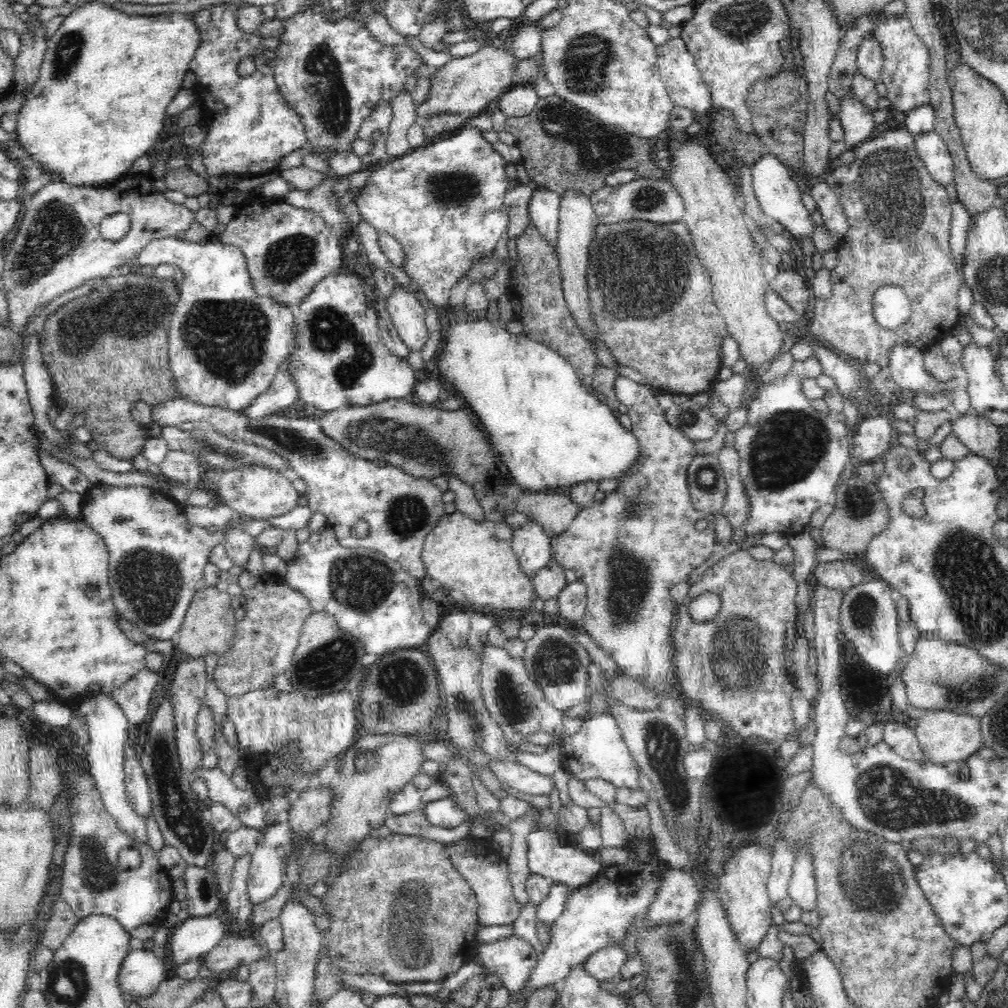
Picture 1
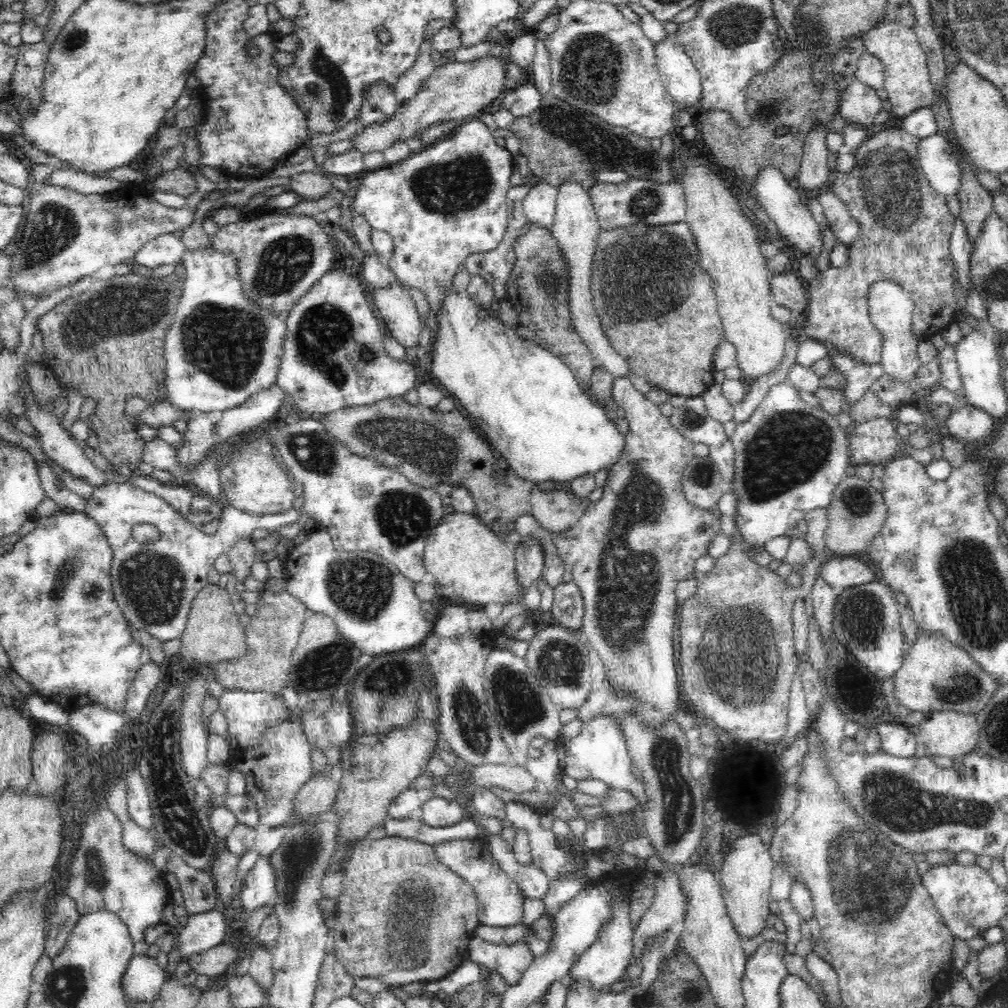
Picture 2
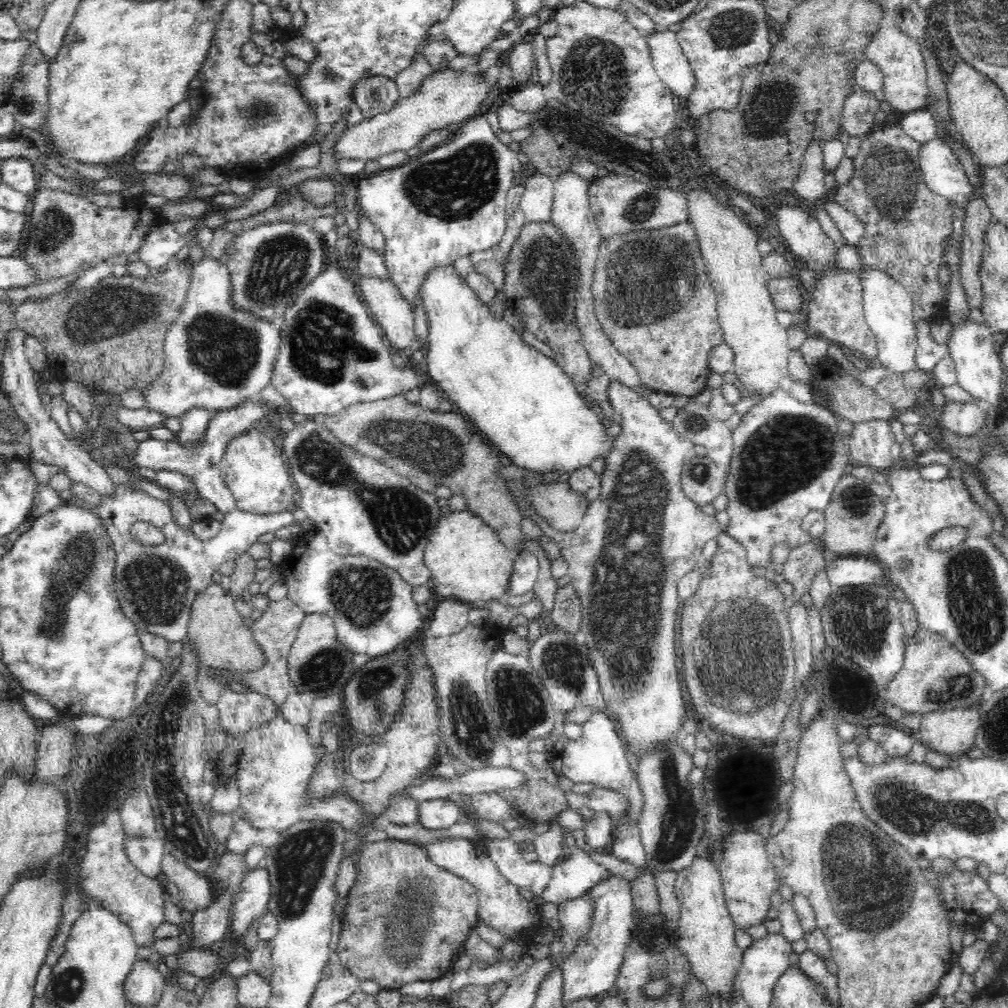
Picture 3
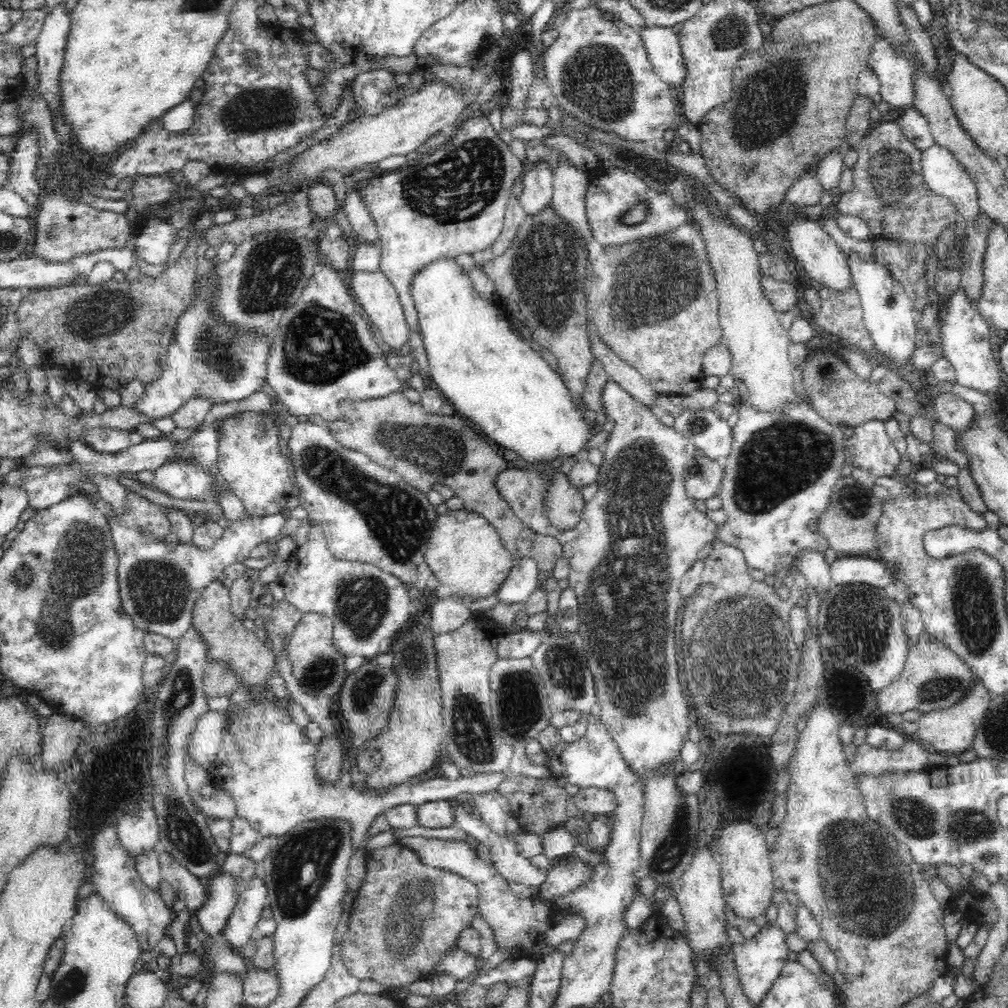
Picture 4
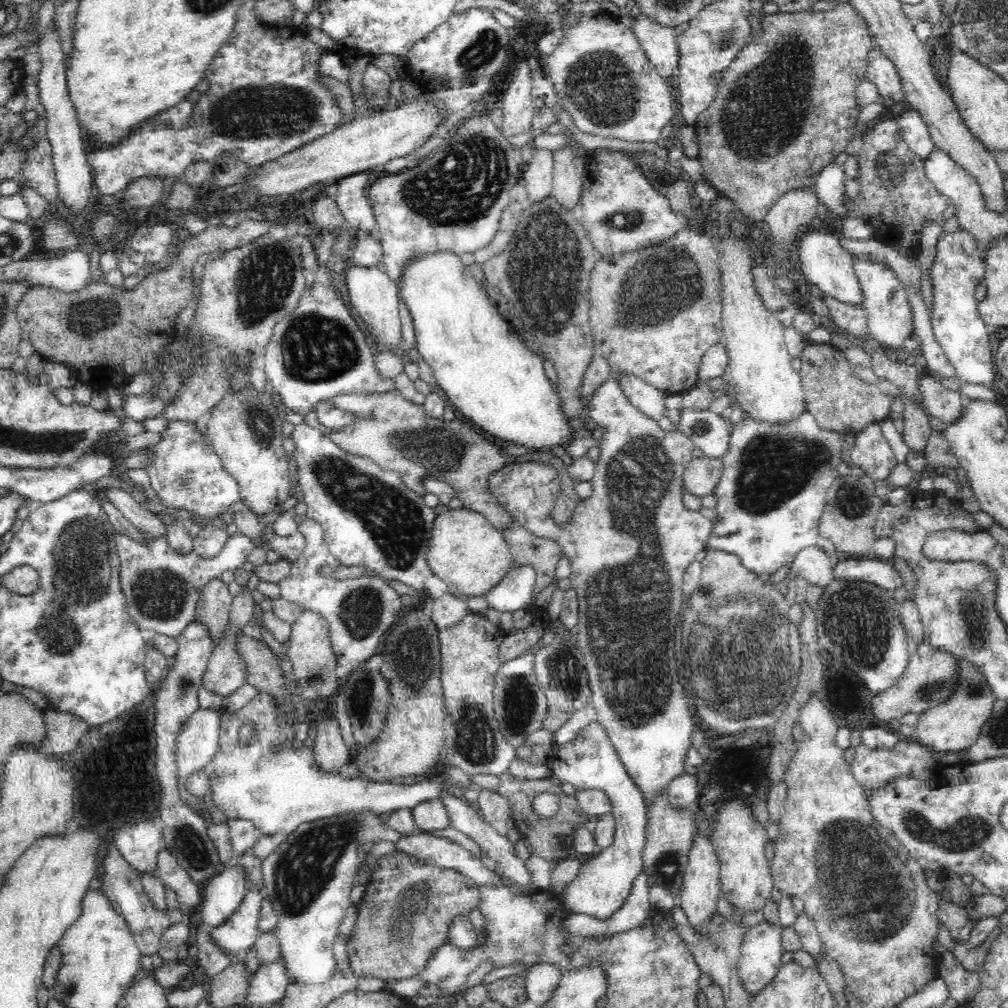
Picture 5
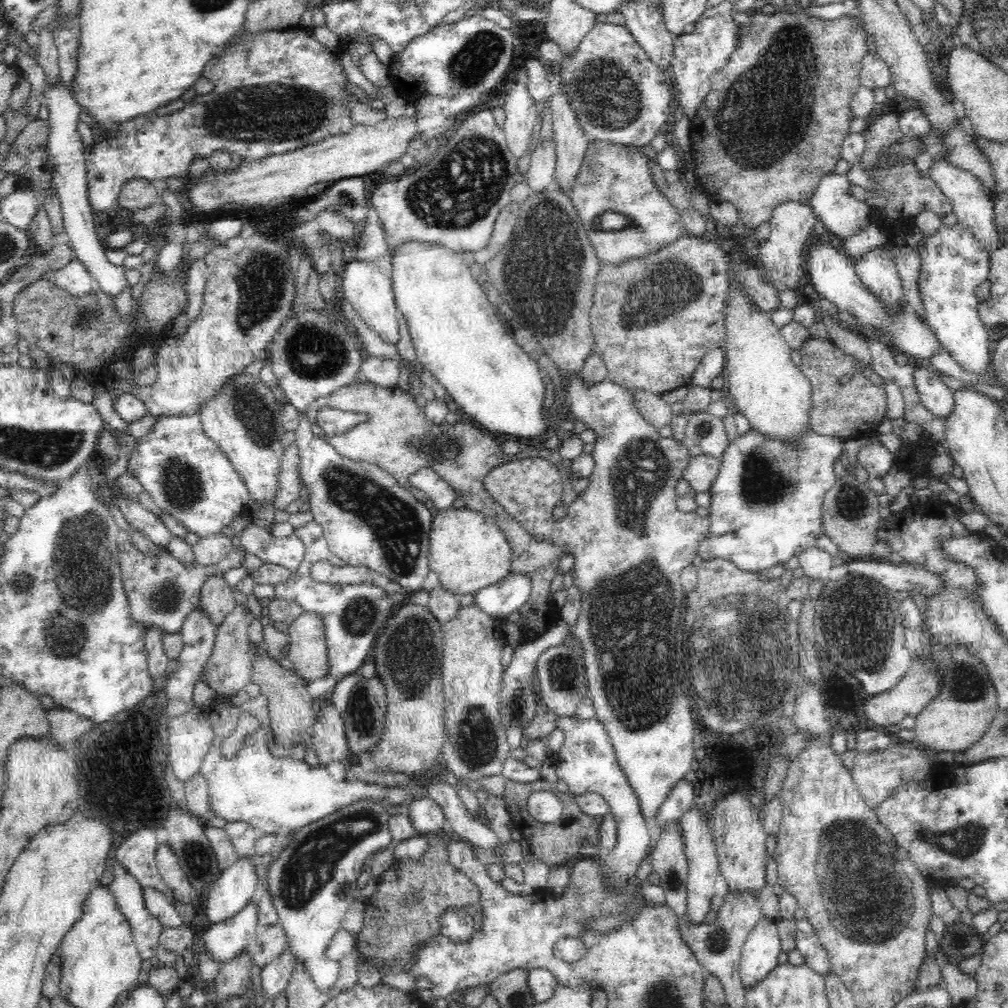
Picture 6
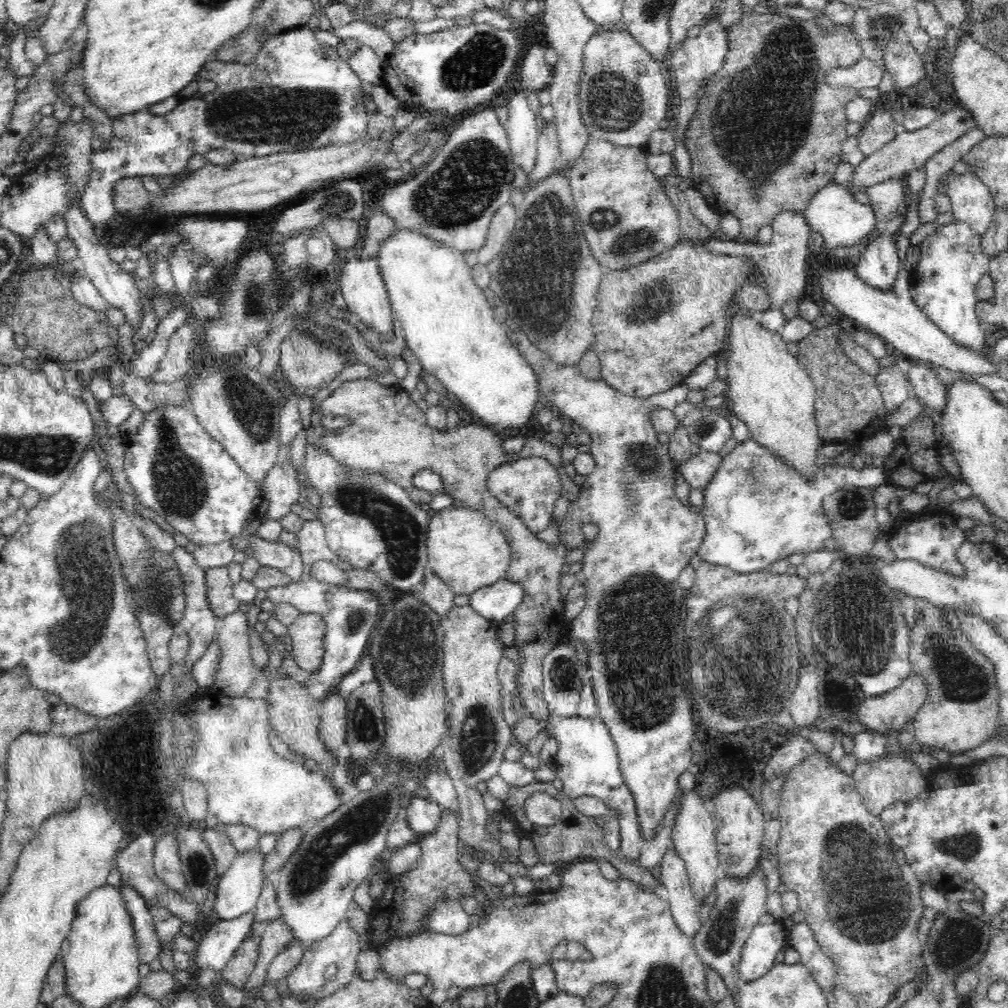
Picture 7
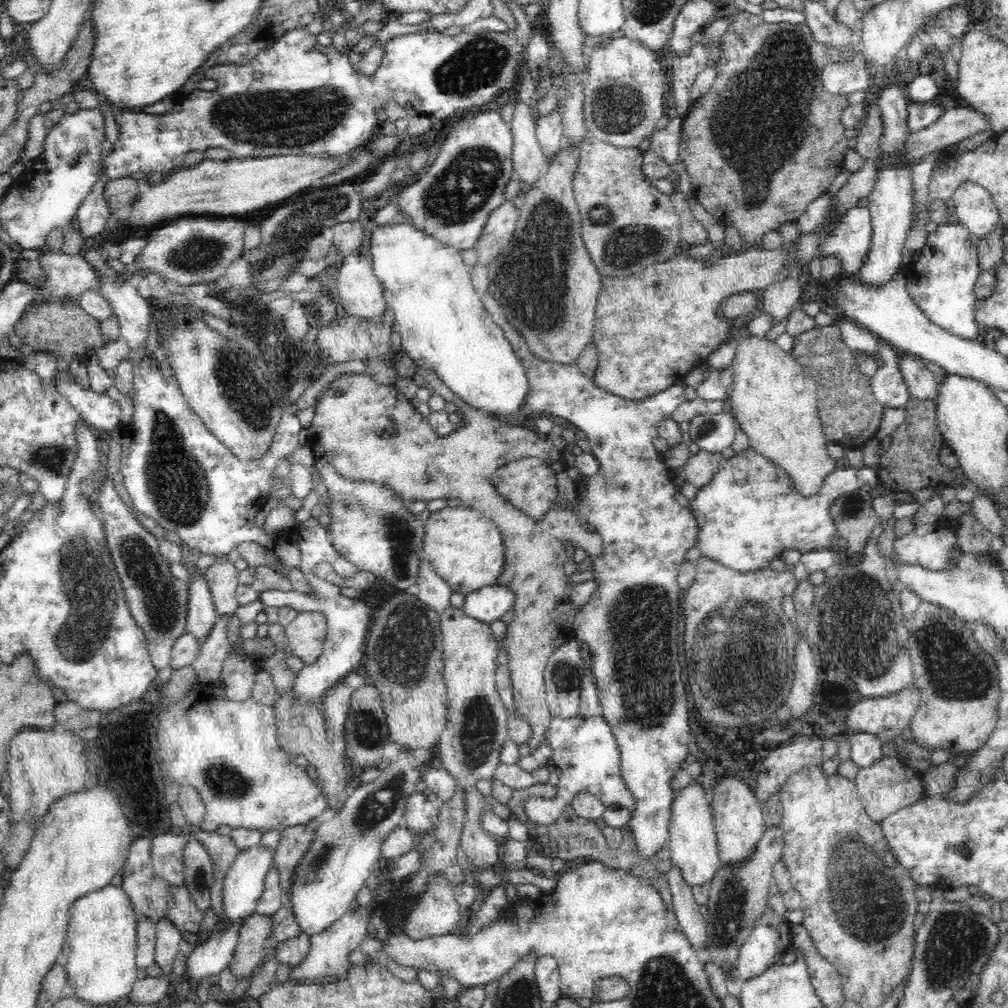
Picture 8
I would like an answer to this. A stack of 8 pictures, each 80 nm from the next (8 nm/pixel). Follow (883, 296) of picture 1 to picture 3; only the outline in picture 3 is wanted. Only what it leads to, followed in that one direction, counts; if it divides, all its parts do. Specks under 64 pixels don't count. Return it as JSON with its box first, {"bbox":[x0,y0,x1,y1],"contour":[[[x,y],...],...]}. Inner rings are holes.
{"bbox":[862,269,917,373],"contour":[[[878,269],[862,274],[863,309],[868,328],[877,340],[877,358],[887,372],[903,373],[916,369],[917,325],[912,320],[911,295],[892,277]]]}

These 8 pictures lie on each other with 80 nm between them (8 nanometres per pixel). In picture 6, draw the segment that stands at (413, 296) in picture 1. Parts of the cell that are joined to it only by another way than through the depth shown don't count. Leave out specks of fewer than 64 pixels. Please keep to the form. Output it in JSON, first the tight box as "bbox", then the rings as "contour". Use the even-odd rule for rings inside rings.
{"bbox":[341,259,399,344],"contour":[[[376,259],[372,262],[349,262],[343,270],[341,297],[350,302],[356,314],[364,322],[381,336],[384,342],[397,344],[399,341],[399,315],[395,303],[391,271],[386,266],[384,259]]]}

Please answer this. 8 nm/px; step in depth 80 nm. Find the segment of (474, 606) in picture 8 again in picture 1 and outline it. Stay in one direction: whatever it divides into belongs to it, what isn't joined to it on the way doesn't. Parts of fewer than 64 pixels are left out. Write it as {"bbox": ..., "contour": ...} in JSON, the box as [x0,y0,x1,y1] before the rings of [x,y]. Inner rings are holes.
{"bbox":[512,520,553,578],"contour":[[[530,520],[520,530],[513,530],[512,549],[521,568],[532,578],[553,556],[551,537],[546,536],[543,526]]]}

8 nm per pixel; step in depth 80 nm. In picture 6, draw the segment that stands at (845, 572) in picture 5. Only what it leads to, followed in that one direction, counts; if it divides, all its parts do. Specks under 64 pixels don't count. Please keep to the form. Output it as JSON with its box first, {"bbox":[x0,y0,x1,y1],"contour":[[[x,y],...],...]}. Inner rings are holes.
{"bbox":[846,559,940,595],"contour":[[[846,559],[848,565],[848,575],[864,575],[878,581],[884,588],[893,592],[906,590],[910,595],[937,594],[940,591],[940,577],[932,571],[918,567],[915,570],[914,565],[908,562],[890,563],[885,560],[874,562],[862,562],[859,559]]]}

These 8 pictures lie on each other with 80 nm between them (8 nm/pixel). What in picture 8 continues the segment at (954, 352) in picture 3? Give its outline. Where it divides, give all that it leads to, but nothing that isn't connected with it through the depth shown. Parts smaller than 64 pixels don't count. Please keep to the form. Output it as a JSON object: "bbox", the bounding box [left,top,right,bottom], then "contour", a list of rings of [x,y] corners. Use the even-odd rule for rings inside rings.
{"bbox":[908,220,980,341],"contour":[[[955,220],[938,226],[934,233],[930,233],[925,245],[920,250],[918,258],[910,264],[908,277],[914,278],[916,292],[910,292],[910,298],[920,307],[920,310],[941,329],[957,337],[975,341],[978,336],[979,324],[975,319],[975,302],[978,300],[975,293],[975,282],[980,276],[979,267],[979,238],[974,236],[968,227]]]}

